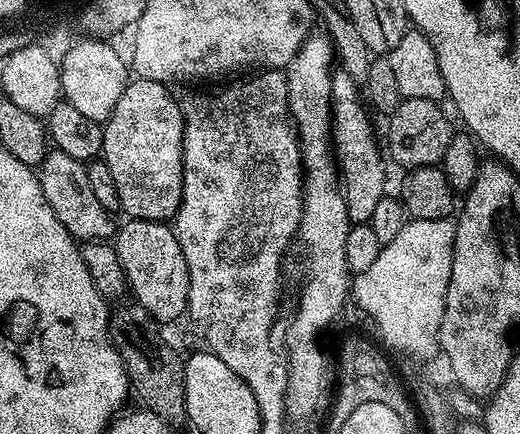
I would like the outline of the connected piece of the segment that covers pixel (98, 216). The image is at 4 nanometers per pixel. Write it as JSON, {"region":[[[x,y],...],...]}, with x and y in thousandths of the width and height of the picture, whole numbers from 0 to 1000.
{"region":[[[94,346],[85,369],[73,380],[73,403],[81,447],[88,447],[88,465],[104,484],[112,512],[127,521],[127,530],[148,558],[200,558],[217,541],[217,500],[200,482],[196,465],[181,456],[173,438],[173,410],[167,385],[156,371],[135,364],[135,355],[119,355]]]}

